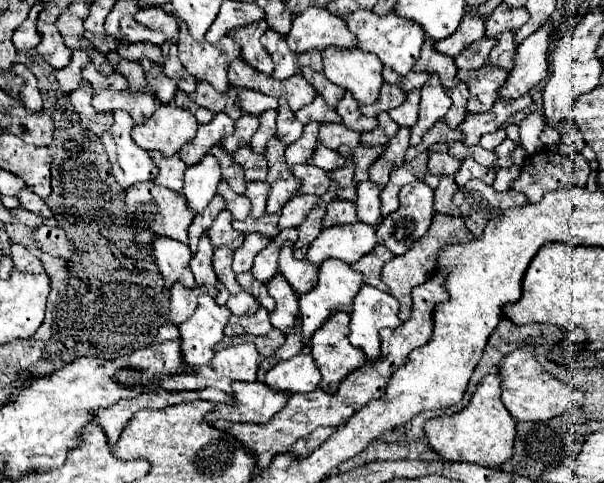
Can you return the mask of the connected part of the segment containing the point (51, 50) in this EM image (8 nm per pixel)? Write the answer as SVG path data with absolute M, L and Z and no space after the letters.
M38 22L38 30L42 34L42 42L38 44L38 54L44 56L44 60L54 68L64 68L70 62L72 50L62 42L60 32L54 24Z

